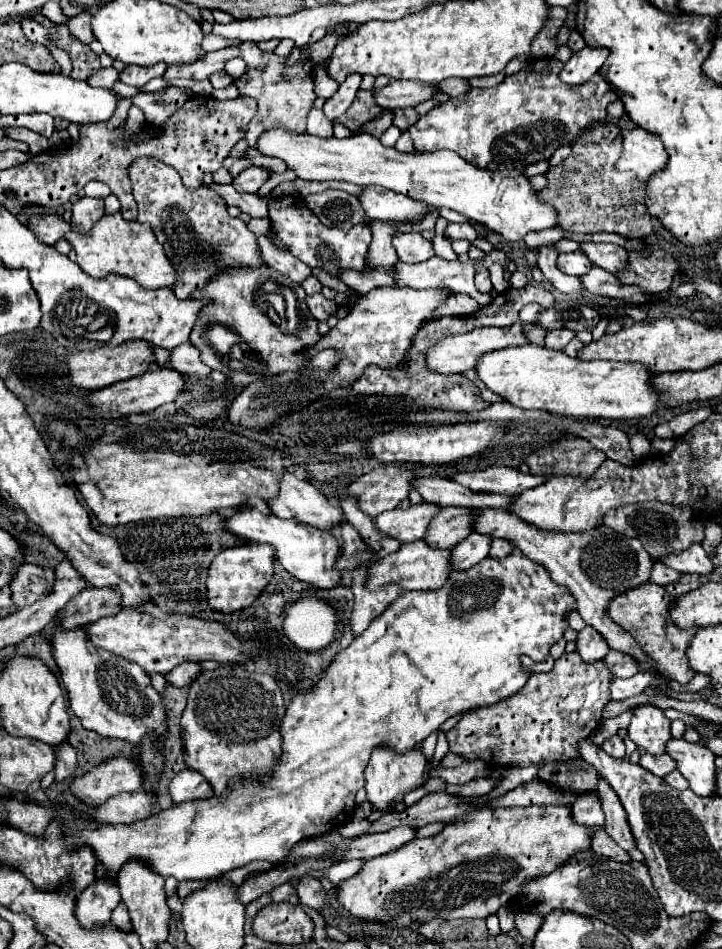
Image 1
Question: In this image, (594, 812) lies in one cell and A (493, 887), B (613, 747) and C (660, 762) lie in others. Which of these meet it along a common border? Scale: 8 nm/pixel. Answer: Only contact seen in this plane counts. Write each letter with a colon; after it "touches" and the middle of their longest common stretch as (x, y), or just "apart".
A: touches (577, 822)
B: apart
C: apart

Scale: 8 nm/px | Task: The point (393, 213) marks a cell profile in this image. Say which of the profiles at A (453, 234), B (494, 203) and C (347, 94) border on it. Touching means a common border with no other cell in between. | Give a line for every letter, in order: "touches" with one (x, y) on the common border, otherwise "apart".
A: apart
B: touches (397, 193)
C: apart

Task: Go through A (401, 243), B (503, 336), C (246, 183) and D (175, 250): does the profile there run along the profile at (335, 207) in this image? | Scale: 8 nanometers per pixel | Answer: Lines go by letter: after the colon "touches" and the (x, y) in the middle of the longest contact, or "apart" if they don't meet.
A: apart
B: apart
C: apart
D: apart

